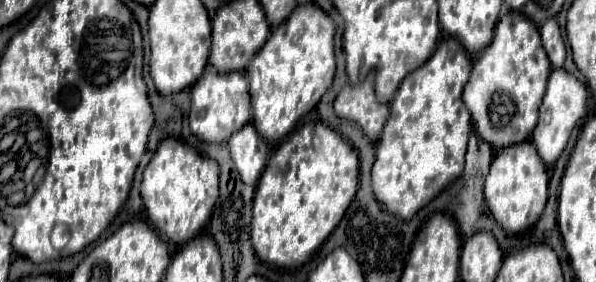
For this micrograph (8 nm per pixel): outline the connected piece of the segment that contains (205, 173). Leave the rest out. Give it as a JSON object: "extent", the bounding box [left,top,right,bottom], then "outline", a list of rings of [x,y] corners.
{"extent":[142,137,220,243],"outline":[[[174,137],[160,141],[154,157],[144,169],[142,199],[150,221],[162,237],[174,243],[186,243],[202,231],[218,199],[218,175],[220,167],[216,167],[216,161],[200,155],[184,141]]]}

